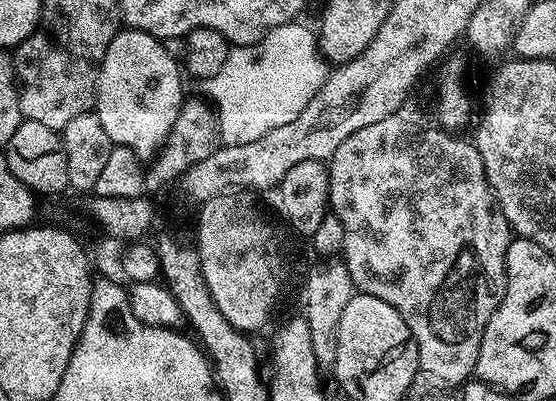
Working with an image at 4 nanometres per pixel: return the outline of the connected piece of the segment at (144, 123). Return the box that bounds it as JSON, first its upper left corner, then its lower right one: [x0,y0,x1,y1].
[95,31,183,162]

